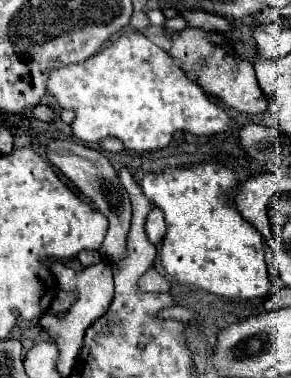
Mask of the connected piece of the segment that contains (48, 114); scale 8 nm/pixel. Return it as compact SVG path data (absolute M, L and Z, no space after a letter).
M38 104L38 106L34 108L34 116L36 116L38 120L42 120L42 122L54 122L54 118L56 118L54 110L52 110L50 106L46 106L46 104Z

